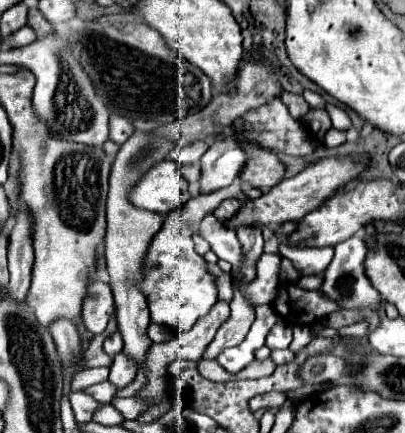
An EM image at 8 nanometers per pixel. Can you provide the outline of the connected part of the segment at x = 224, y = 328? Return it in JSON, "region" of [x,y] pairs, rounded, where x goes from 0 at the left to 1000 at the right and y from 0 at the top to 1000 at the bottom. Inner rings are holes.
{"region":[[[575,663],[570,727],[541,755],[541,764],[536,764],[526,792],[511,801],[501,829],[531,829],[536,815],[546,815],[560,801],[590,797],[610,778],[610,769],[615,769],[615,760],[620,760],[620,751],[630,741],[630,718],[625,718],[615,691],[605,691],[605,686],[610,681],[605,681],[600,663]]]}

